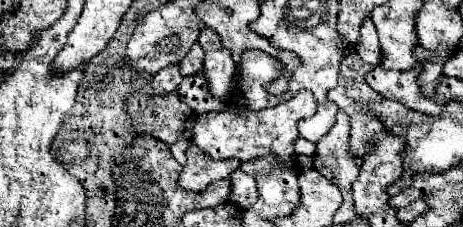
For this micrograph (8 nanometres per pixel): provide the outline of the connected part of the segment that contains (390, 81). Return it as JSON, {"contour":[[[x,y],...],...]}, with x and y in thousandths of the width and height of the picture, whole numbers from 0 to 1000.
{"contour":[[[812,282],[808,308],[795,317],[790,361],[825,432],[860,441],[890,485],[903,485],[916,502],[924,493],[929,511],[946,511],[955,493],[955,467],[963,458],[963,335],[955,335],[955,352],[946,361],[946,388],[942,388],[942,423],[929,441],[903,388],[907,317],[911,317],[907,282],[898,282],[898,300],[886,300],[881,317],[847,317],[847,308],[821,300],[821,282]]]}

